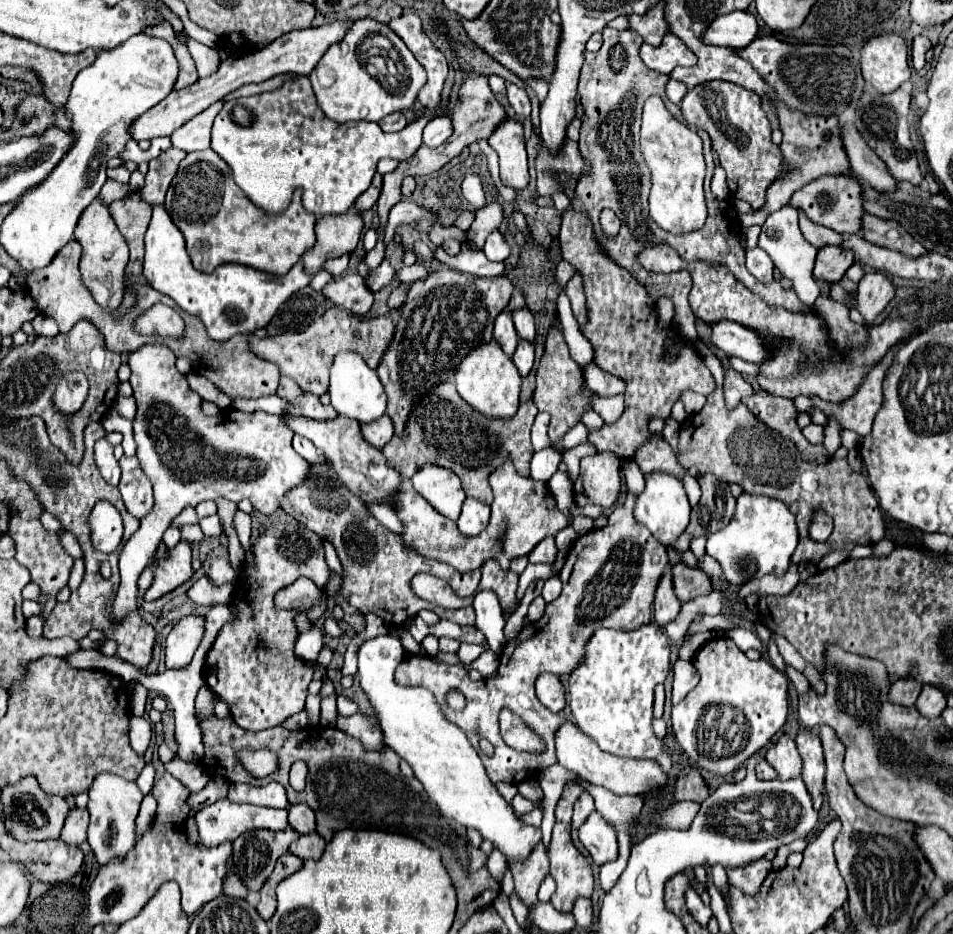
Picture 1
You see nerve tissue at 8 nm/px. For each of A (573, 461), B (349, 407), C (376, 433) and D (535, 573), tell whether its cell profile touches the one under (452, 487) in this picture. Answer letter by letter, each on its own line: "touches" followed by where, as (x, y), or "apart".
A: apart
B: apart
C: apart
D: apart

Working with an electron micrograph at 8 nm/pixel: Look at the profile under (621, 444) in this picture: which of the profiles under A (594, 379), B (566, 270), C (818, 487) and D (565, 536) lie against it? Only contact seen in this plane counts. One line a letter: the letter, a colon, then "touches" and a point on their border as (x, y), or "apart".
A: touches (611, 374)
B: touches (571, 264)
C: touches (707, 368)
D: apart

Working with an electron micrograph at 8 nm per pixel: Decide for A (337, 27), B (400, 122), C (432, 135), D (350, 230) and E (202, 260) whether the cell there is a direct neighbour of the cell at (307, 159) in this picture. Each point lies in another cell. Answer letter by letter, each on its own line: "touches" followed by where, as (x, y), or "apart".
A: touches (300, 74)
B: touches (391, 132)
C: touches (425, 125)
D: touches (335, 214)
E: touches (239, 186)

